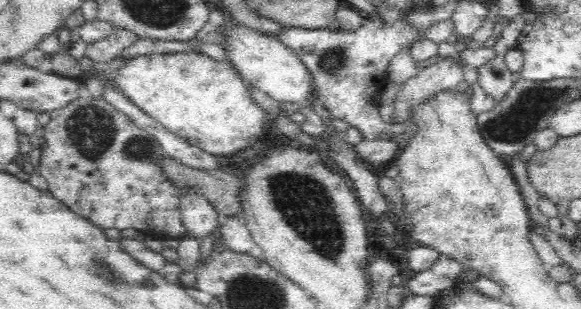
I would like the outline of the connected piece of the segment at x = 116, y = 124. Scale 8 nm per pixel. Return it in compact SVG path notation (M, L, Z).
M85 85L80 86L77 99L71 99L71 103L65 107L50 111L50 119L43 126L43 131L45 143L40 155L40 174L48 183L47 191L71 211L102 230L132 227L141 231L157 231L171 239L184 236L179 215L181 194L157 166L157 159L161 159L163 150L153 135L137 127L131 119L119 113L101 97L93 97Z

